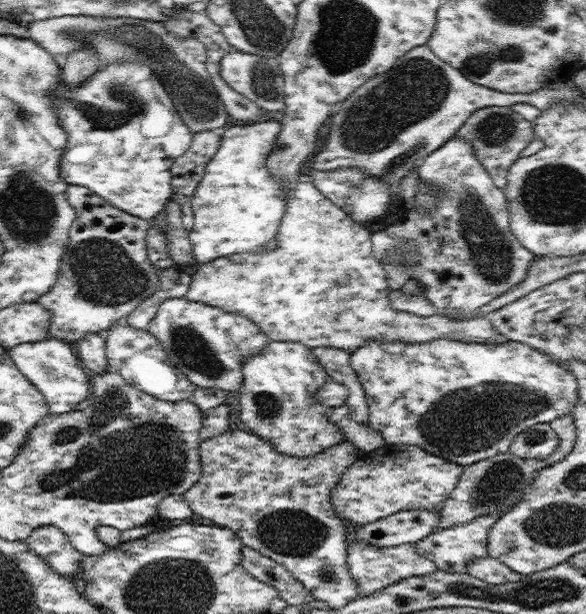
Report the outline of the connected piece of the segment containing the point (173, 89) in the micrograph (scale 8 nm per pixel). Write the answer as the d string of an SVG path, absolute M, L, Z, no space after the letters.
M63 16L28 23L25 37L40 43L62 67L73 51L90 46L99 57L100 70L110 64L145 63L162 82L182 121L193 134L209 129L221 131L226 125L228 114L210 79L205 45L194 37L173 35L160 22L128 17Z

